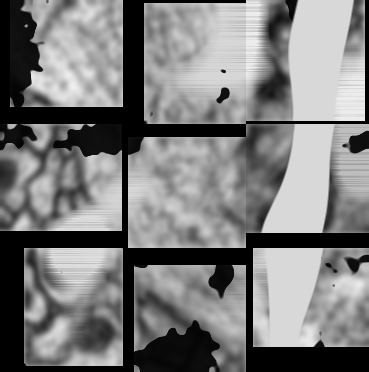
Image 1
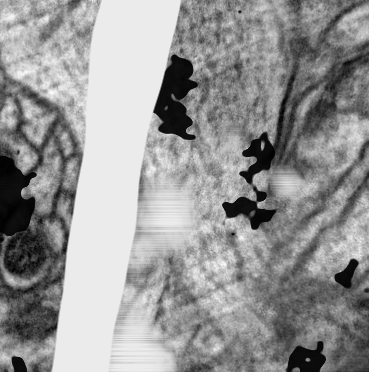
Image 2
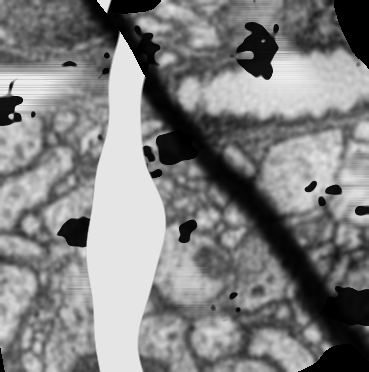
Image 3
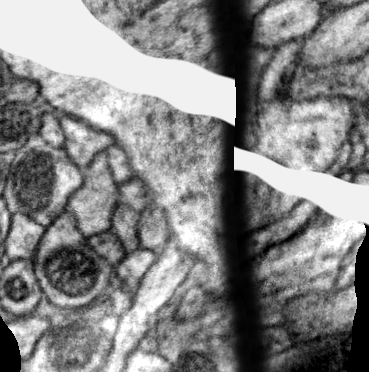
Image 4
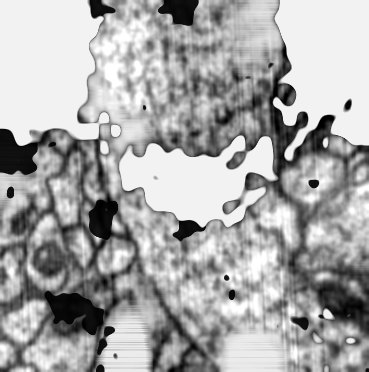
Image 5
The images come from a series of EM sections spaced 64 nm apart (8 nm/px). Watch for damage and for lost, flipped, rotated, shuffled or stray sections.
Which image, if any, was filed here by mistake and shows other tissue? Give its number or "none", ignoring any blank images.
3

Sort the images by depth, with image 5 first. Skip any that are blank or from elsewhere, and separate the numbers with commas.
5, 1, 2, 4

